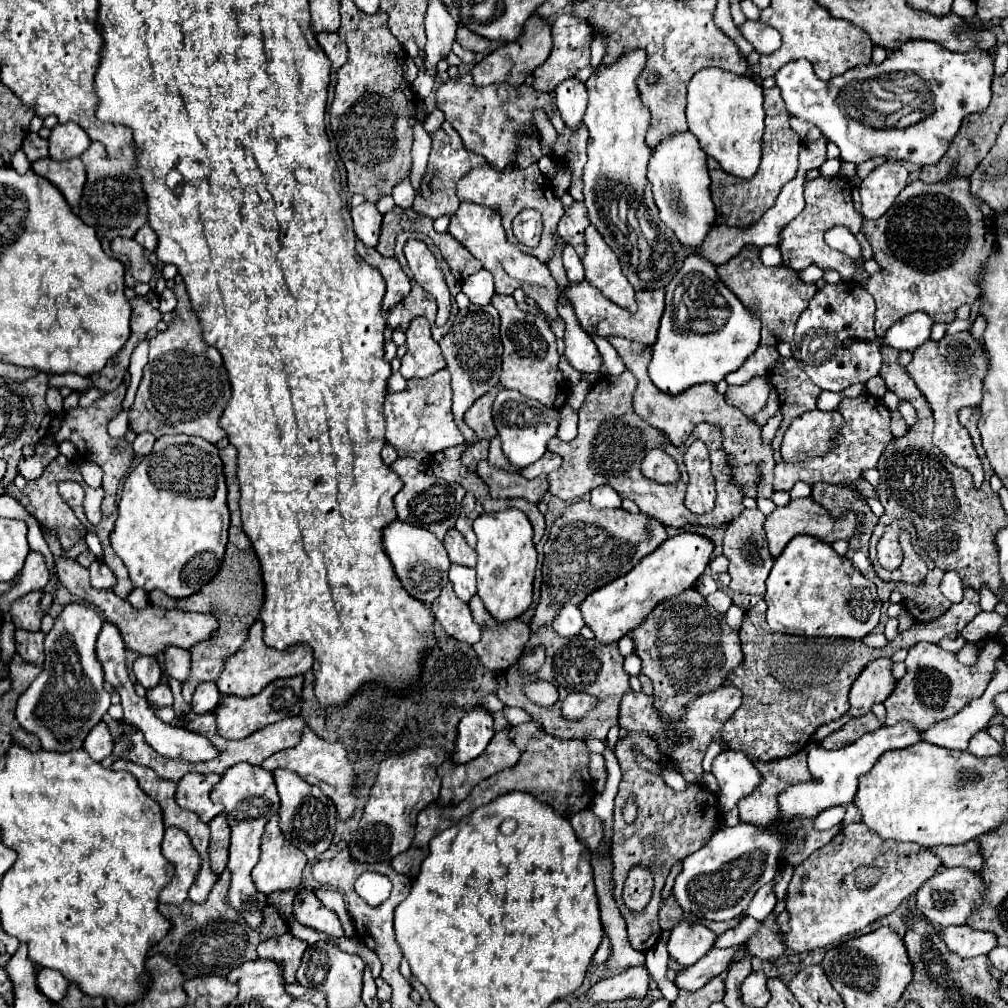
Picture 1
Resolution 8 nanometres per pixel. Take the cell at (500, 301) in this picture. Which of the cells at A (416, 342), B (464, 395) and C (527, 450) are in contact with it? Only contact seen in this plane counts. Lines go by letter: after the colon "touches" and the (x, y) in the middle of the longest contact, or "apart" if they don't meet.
A: apart
B: touches (500, 339)
C: touches (531, 398)

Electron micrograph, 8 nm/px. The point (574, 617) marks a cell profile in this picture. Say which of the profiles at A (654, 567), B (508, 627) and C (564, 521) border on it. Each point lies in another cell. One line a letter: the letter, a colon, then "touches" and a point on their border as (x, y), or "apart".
A: touches (581, 615)
B: apart
C: touches (561, 609)

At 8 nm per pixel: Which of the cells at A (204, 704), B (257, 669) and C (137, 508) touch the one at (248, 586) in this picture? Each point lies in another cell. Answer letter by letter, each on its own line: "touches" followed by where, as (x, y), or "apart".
A: touches (196, 688)
B: touches (236, 650)
C: touches (225, 545)

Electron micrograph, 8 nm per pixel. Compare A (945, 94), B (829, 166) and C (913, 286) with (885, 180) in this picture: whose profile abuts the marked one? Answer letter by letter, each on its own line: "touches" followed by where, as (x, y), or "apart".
A: touches (898, 159)
B: apart
C: touches (889, 207)

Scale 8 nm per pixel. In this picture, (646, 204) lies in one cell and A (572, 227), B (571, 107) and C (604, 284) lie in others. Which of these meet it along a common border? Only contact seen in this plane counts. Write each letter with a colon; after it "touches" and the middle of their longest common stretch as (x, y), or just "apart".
A: touches (586, 211)
B: touches (587, 103)
C: touches (615, 254)

